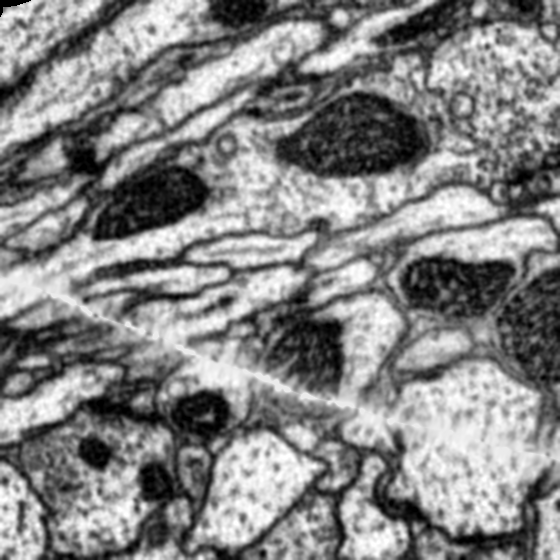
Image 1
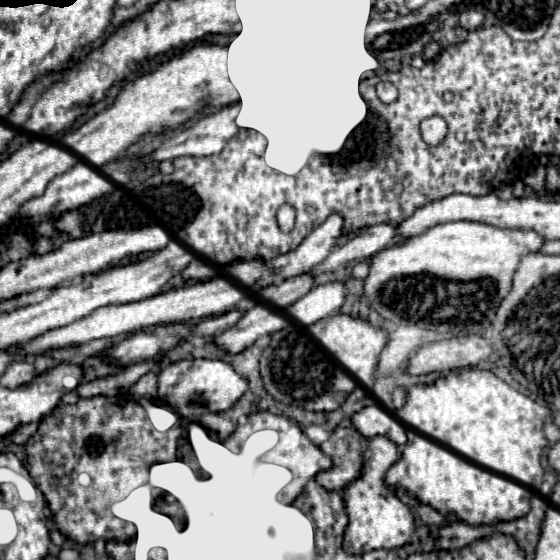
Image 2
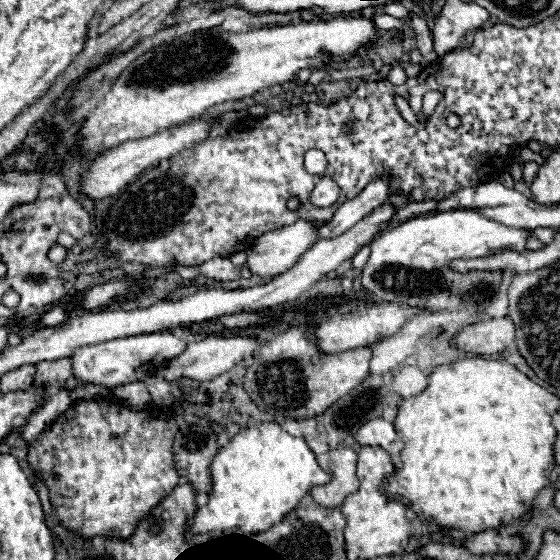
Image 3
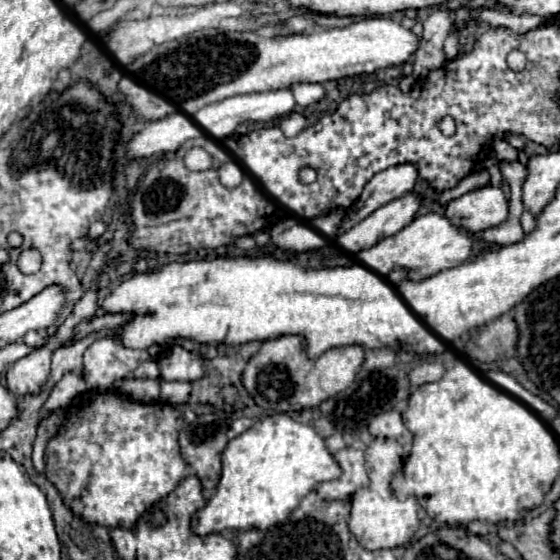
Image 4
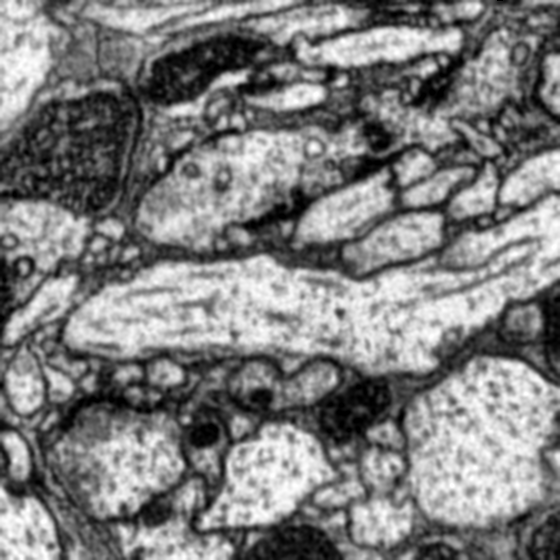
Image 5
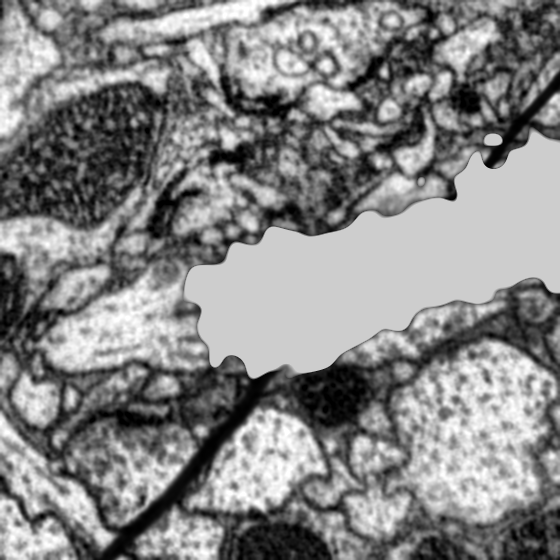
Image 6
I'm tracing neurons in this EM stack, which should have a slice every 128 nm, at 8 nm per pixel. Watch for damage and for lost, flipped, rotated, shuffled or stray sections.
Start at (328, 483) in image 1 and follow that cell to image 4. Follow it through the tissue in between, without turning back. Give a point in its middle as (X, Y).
(353, 478)

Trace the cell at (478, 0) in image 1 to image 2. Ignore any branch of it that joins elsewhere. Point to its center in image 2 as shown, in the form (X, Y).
(470, 20)

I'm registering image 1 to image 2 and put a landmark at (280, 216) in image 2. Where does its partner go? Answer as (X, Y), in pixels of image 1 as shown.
(285, 200)

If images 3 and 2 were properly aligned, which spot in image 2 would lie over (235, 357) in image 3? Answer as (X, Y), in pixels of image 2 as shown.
(244, 343)

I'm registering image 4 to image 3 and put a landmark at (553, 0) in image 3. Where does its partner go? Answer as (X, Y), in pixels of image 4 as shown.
(550, 4)

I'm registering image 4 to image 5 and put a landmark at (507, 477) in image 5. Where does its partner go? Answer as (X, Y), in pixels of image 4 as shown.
(515, 469)

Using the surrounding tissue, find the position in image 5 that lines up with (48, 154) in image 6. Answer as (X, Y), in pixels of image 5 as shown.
(42, 148)

